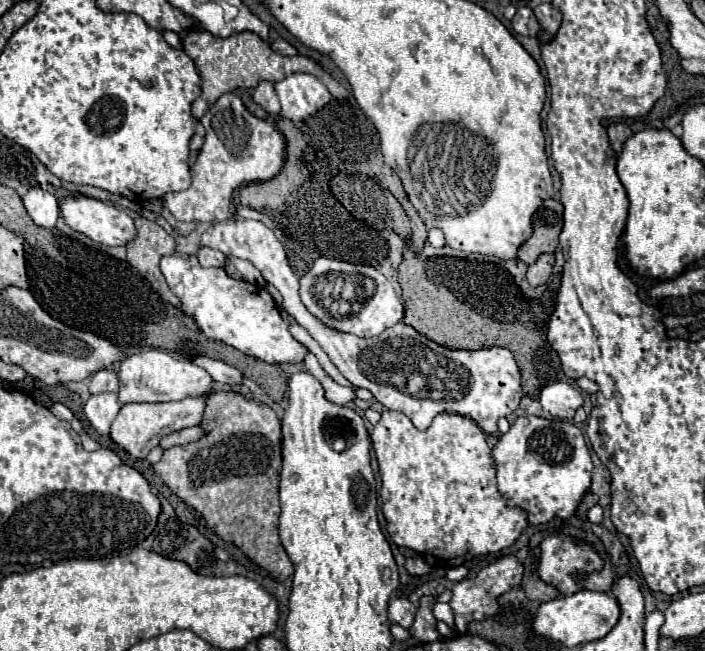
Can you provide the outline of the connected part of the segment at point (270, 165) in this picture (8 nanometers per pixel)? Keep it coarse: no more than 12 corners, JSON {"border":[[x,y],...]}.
{"border":[[222,95],[192,185],[166,193],[178,221],[228,221],[234,189],[284,165],[284,137]]}

